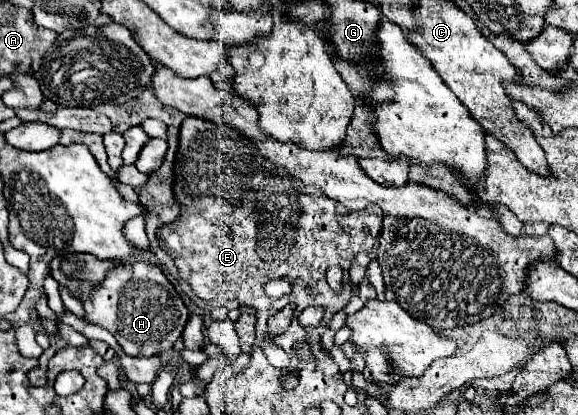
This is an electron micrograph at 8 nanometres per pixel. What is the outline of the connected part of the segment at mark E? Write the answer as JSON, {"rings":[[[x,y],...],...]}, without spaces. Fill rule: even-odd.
{"rings":[[[186,116],[180,126],[180,138],[178,138],[178,152],[174,162],[174,184],[172,184],[174,198],[180,204],[180,218],[159,228],[156,233],[160,248],[166,254],[170,254],[180,270],[180,278],[184,278],[194,294],[202,300],[212,302],[226,302],[226,300],[238,300],[240,304],[248,304],[256,310],[256,344],[254,352],[262,350],[262,342],[274,342],[282,348],[292,348],[294,338],[298,336],[298,316],[306,306],[324,306],[326,318],[322,324],[328,324],[340,308],[344,308],[352,298],[352,286],[348,278],[348,268],[358,252],[370,252],[376,244],[376,238],[380,236],[383,221],[383,212],[378,210],[348,210],[342,204],[330,200],[324,192],[318,188],[304,186],[296,178],[288,176],[282,168],[272,164],[268,158],[264,158],[254,142],[250,138],[244,138],[244,134],[228,124],[208,122],[200,120],[200,128],[196,128],[194,134],[194,116]],[[262,226],[268,226],[268,232],[260,232]],[[338,264],[344,270],[344,278],[348,278],[348,284],[344,284],[342,294],[332,294],[332,290],[326,284],[326,270],[328,266]],[[270,280],[288,280],[292,284],[292,294],[284,296],[274,302],[264,292],[264,284]],[[306,286],[314,288],[314,294],[306,292]],[[296,302],[296,314],[292,318],[290,330],[286,334],[270,336],[268,334],[268,318],[274,316],[284,304]]]}

